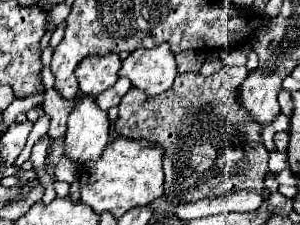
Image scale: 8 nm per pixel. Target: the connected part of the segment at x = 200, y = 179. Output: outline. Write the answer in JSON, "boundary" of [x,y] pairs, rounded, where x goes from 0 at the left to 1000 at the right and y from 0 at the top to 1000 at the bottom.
{"boundary":[[[740,298],[713,333],[680,342],[667,324],[600,324],[580,378],[520,422],[493,431],[467,396],[440,387],[393,467],[393,529],[380,573],[420,618],[513,618],[547,653],[547,884],[553,893],[660,893],[747,867],[780,840],[780,822],[853,822],[853,858],[880,858],[880,787],[893,760],[893,671],[867,627],[873,564],[827,520],[827,502],[787,449],[787,396],[827,333],[807,298]]]}

